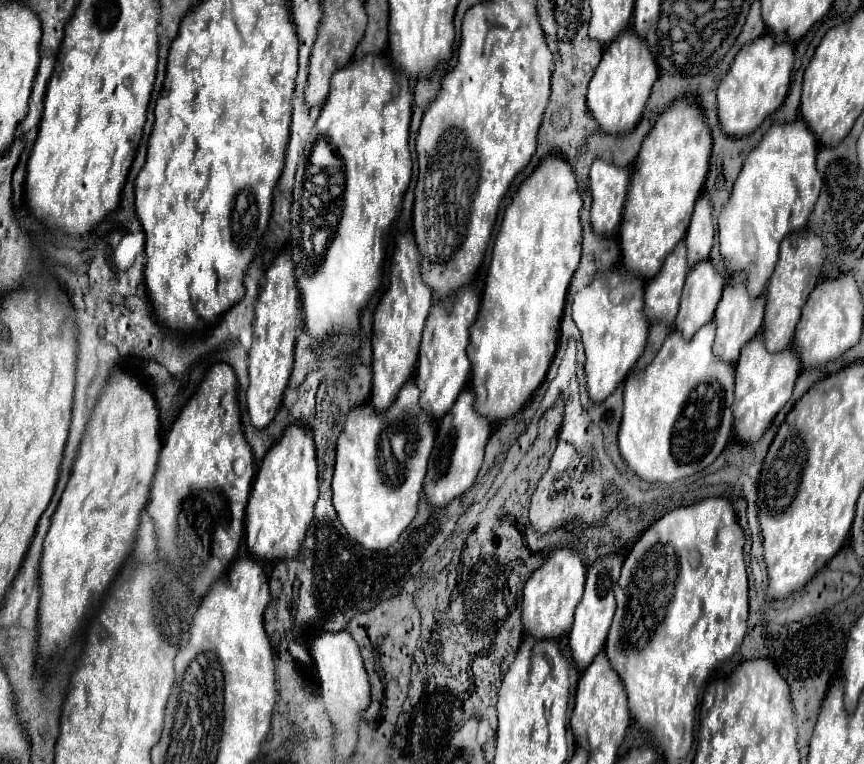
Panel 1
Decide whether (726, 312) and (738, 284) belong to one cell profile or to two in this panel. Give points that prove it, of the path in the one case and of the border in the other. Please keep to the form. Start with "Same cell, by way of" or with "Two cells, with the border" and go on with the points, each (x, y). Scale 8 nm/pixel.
Same cell, by way of (735, 298)

